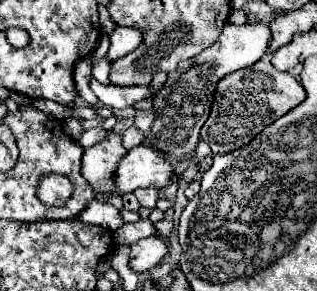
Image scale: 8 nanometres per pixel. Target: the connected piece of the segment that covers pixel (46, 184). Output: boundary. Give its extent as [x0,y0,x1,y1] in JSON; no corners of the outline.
[38,174,72,204]

